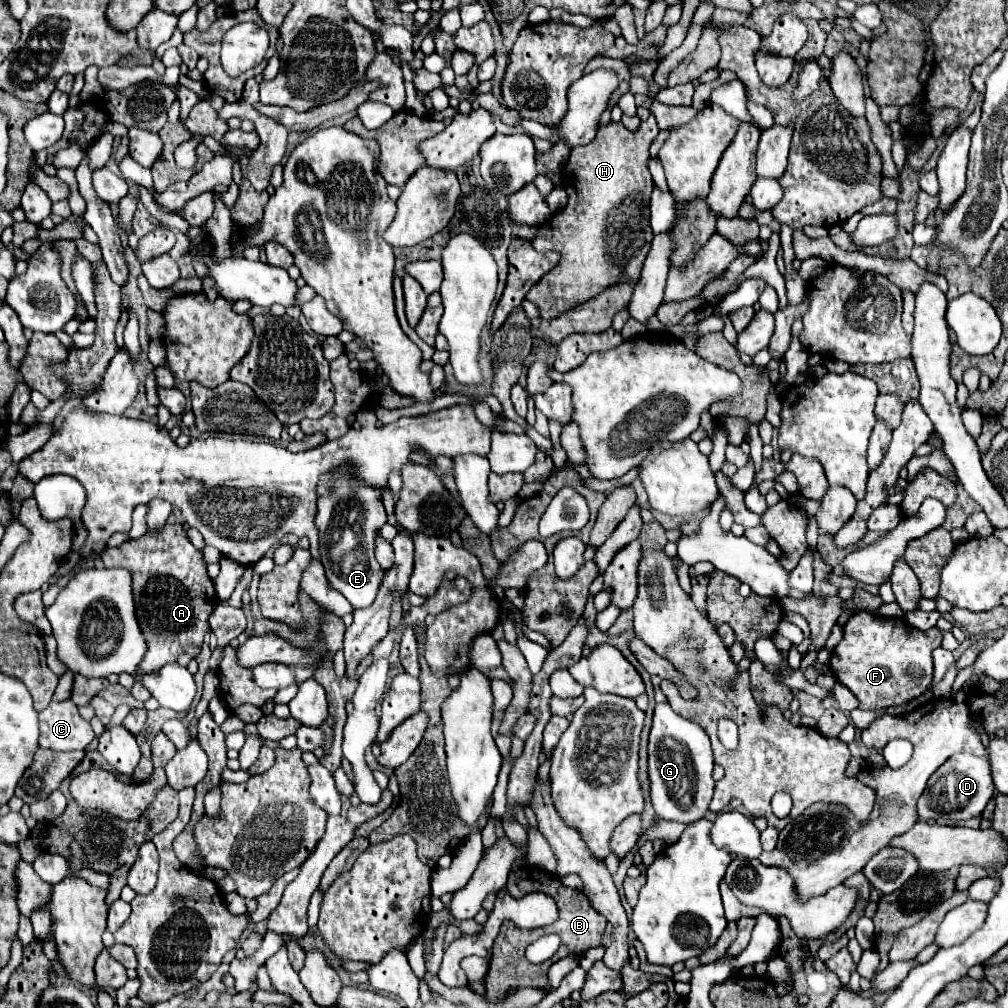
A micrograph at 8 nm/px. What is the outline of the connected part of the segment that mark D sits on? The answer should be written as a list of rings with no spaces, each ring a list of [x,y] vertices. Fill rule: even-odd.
[[[955,753],[929,777],[925,793],[917,801],[917,819],[919,821],[939,819],[939,817],[957,821],[971,819],[985,809],[985,805],[993,797],[993,791],[995,787],[989,773],[989,759],[971,753]]]

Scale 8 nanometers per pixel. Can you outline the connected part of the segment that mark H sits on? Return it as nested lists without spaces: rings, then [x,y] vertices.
[[[649,117],[645,123],[641,123],[637,133],[627,131],[621,123],[609,123],[599,127],[595,139],[589,145],[571,149],[571,155],[563,167],[563,187],[569,195],[567,205],[553,213],[551,219],[543,225],[543,231],[539,231],[531,245],[537,251],[557,251],[561,255],[555,269],[551,269],[529,293],[527,299],[537,305],[541,319],[549,321],[553,317],[559,317],[561,313],[577,307],[579,303],[585,303],[593,297],[597,297],[601,291],[609,289],[617,283],[637,283],[643,261],[649,253],[653,231],[649,225],[649,197],[653,191],[653,179],[647,173],[647,161],[649,161],[649,145],[657,137],[657,121]]]

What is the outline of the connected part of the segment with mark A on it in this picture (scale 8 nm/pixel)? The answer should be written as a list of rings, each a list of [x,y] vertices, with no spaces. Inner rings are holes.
[[[171,515],[167,523],[161,529],[147,531],[141,539],[129,539],[119,547],[107,547],[101,553],[101,559],[105,567],[123,567],[133,575],[133,593],[135,593],[135,607],[137,607],[137,619],[141,625],[141,631],[147,639],[147,655],[141,663],[143,673],[153,673],[161,669],[167,663],[175,663],[181,653],[187,653],[191,657],[197,657],[203,645],[203,635],[209,631],[209,613],[215,609],[217,595],[213,581],[207,575],[207,561],[203,559],[201,549],[193,547],[193,543],[187,537],[187,531],[183,525]]]

